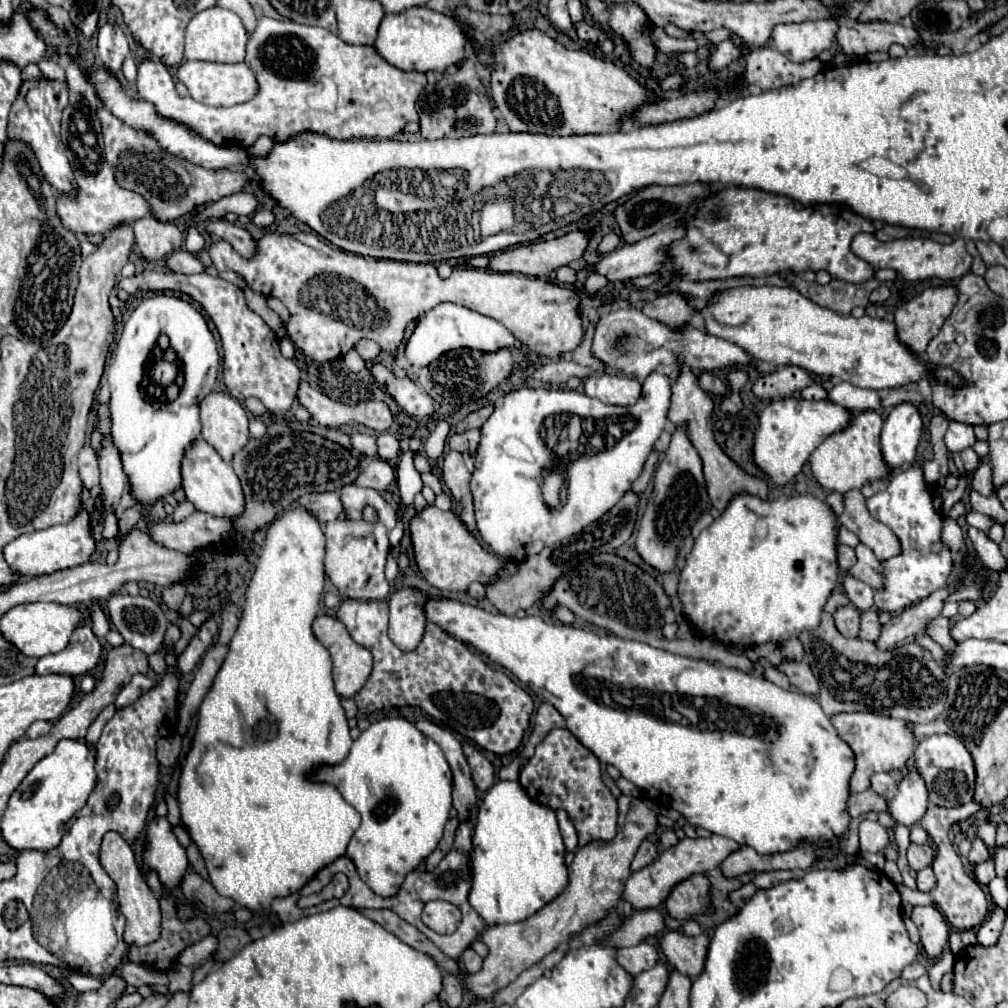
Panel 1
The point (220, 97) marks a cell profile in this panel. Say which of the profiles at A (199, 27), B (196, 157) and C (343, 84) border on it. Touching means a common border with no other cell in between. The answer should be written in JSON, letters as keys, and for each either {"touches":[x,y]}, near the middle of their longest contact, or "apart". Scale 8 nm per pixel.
{"A":{"touches":[213,61]},"B":"apart","C":{"touches":[226,106]}}

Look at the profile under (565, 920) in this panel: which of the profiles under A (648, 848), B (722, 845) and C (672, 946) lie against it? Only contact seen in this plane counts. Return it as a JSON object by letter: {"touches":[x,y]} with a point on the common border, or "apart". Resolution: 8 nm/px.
{"A":{"touches":[636,853]},"B":{"touches":[624,885]},"C":"apart"}

